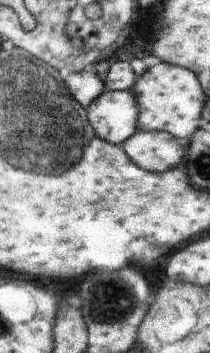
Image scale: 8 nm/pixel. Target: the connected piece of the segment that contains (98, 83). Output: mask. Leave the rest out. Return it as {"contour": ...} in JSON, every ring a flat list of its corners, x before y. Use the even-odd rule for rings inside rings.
{"contour":[[93,68,69,75,67,78,71,93,89,109,95,100,106,93,107,86,102,74]]}

